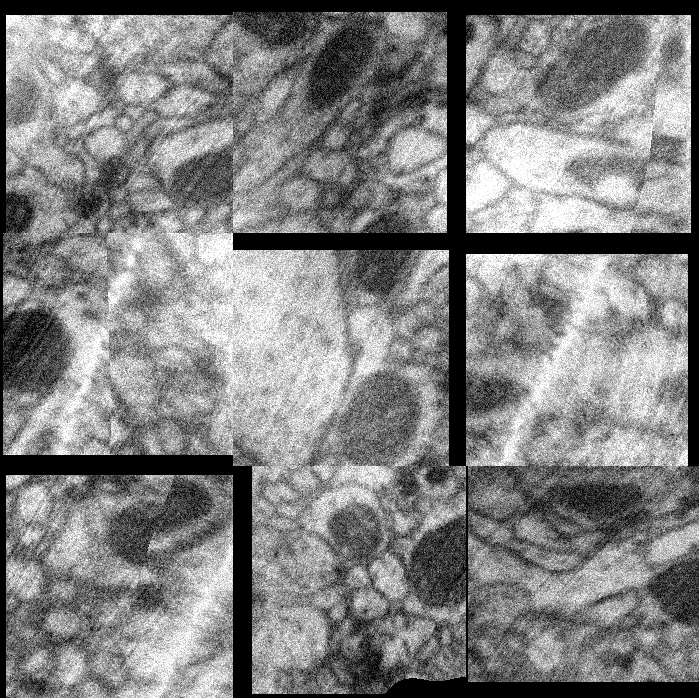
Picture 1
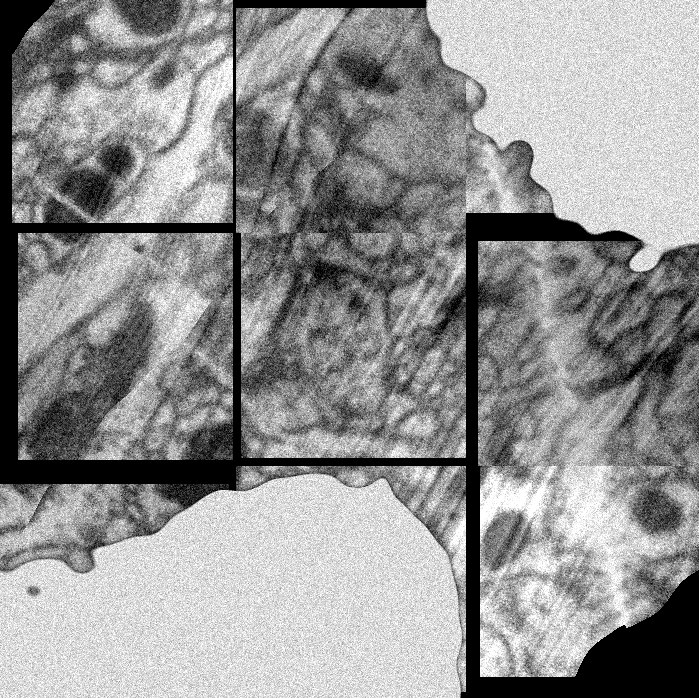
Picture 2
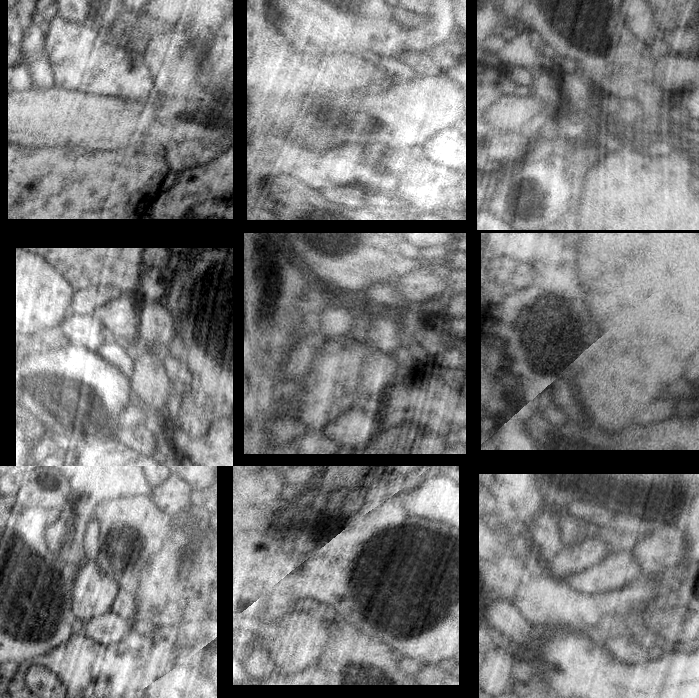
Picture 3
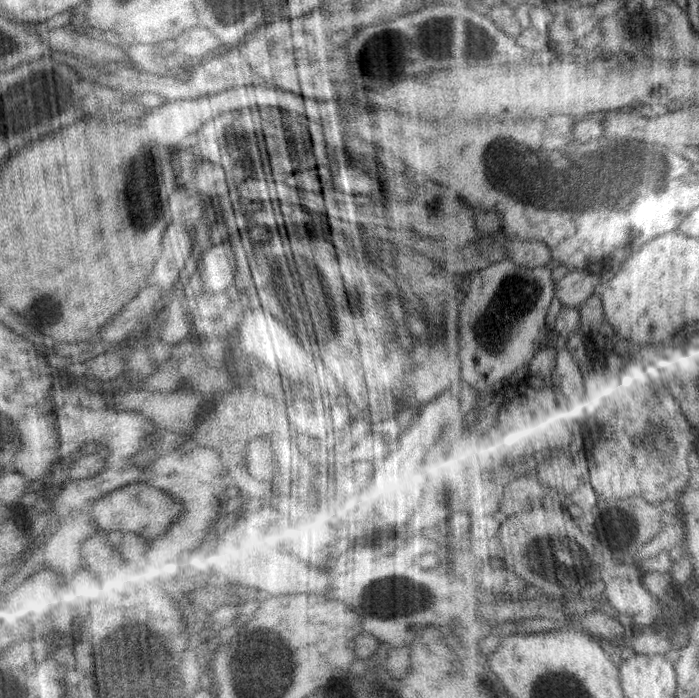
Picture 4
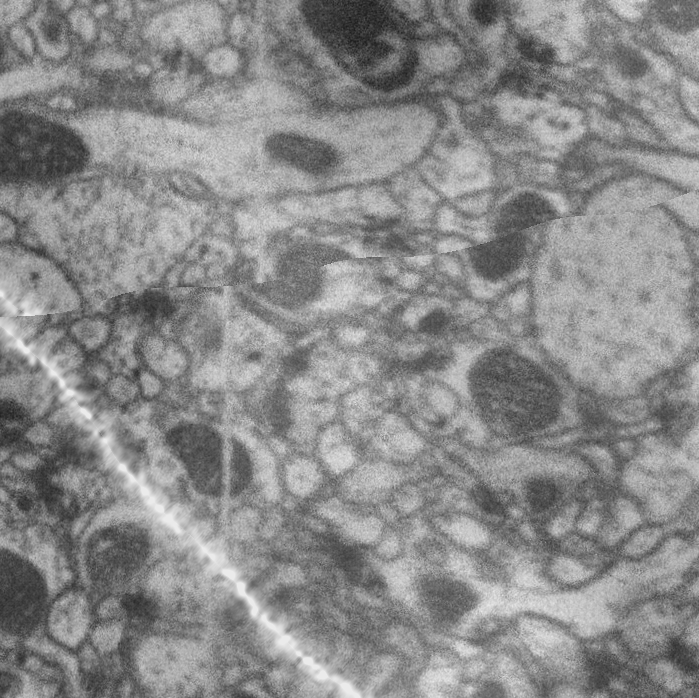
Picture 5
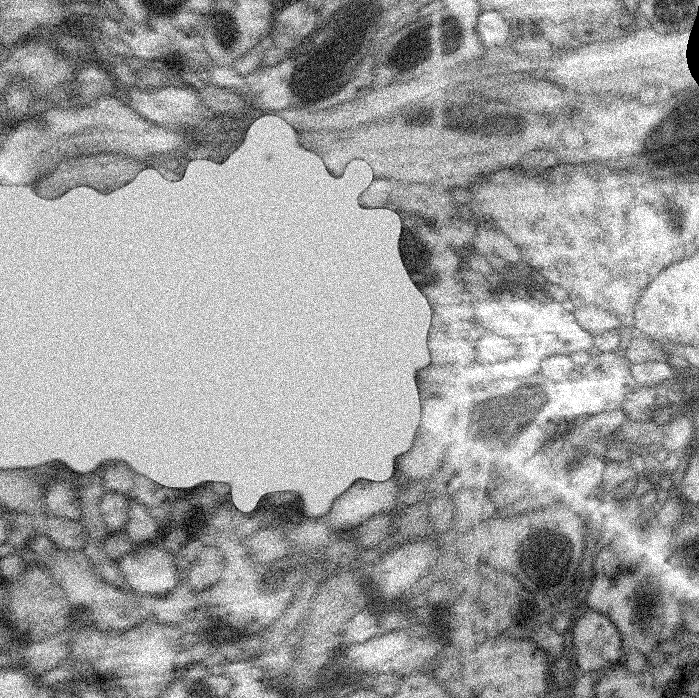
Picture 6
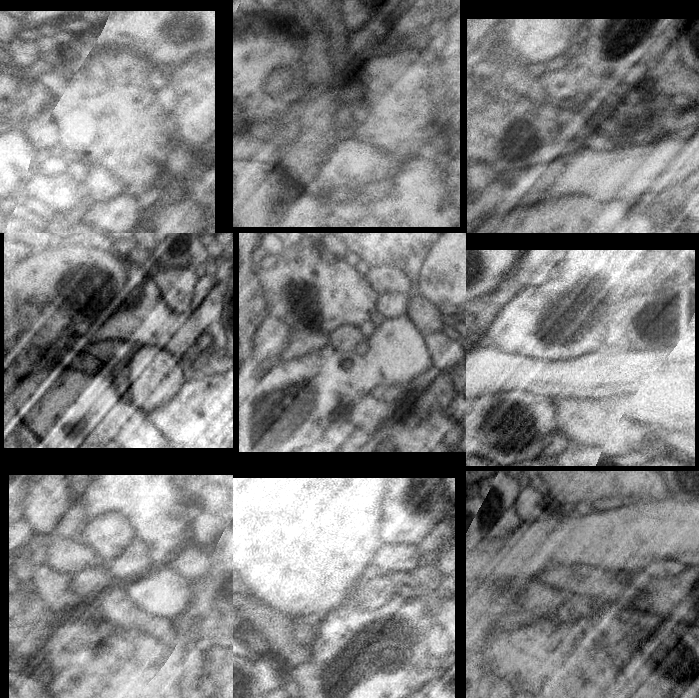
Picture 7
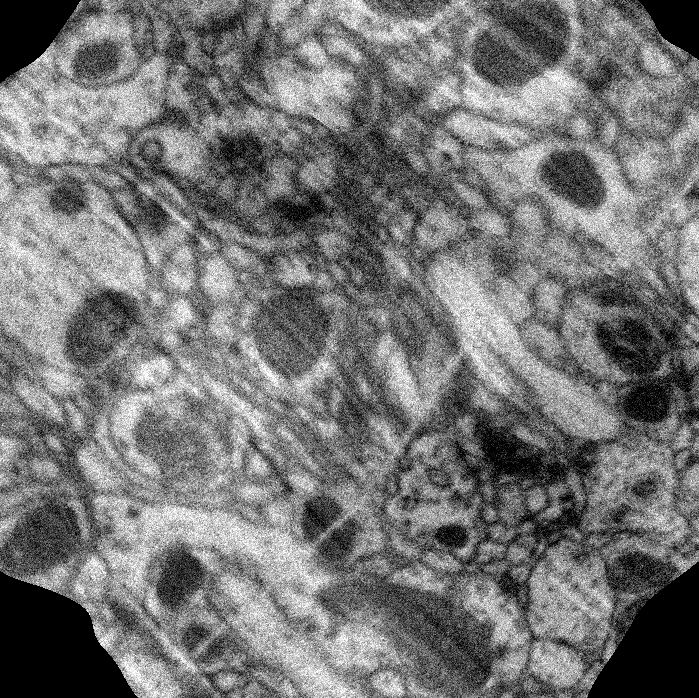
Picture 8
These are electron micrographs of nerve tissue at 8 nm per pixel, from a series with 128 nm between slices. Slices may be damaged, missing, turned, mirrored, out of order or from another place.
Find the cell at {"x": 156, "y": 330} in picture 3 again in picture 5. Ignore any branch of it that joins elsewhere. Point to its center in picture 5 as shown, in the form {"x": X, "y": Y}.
{"x": 165, "y": 358}

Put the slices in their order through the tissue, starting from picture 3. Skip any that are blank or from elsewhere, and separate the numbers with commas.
3, 1, 5, 6, 7, 2, 4, 8

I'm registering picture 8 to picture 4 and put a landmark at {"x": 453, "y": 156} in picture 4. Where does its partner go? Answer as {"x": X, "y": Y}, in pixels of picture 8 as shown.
{"x": 293, "y": 565}

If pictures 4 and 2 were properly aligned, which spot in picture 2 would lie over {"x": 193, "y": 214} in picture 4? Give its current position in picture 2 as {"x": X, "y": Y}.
{"x": 338, "y": 180}

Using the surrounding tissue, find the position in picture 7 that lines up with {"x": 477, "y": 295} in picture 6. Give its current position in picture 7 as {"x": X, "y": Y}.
{"x": 272, "y": 270}

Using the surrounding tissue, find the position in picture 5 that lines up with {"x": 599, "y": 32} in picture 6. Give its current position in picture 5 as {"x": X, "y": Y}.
{"x": 116, "y": 53}

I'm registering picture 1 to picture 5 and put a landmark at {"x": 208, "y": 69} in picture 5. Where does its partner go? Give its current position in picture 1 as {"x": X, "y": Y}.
{"x": 489, "y": 296}

